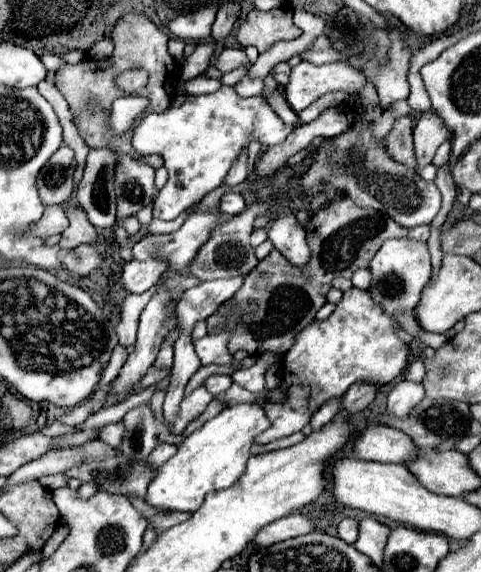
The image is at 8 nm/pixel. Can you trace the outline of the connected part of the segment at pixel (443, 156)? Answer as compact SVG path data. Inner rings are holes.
M452 136L437 149L432 161L432 164L434 164L436 167L439 167L440 165L449 161L451 154L451 140Z

